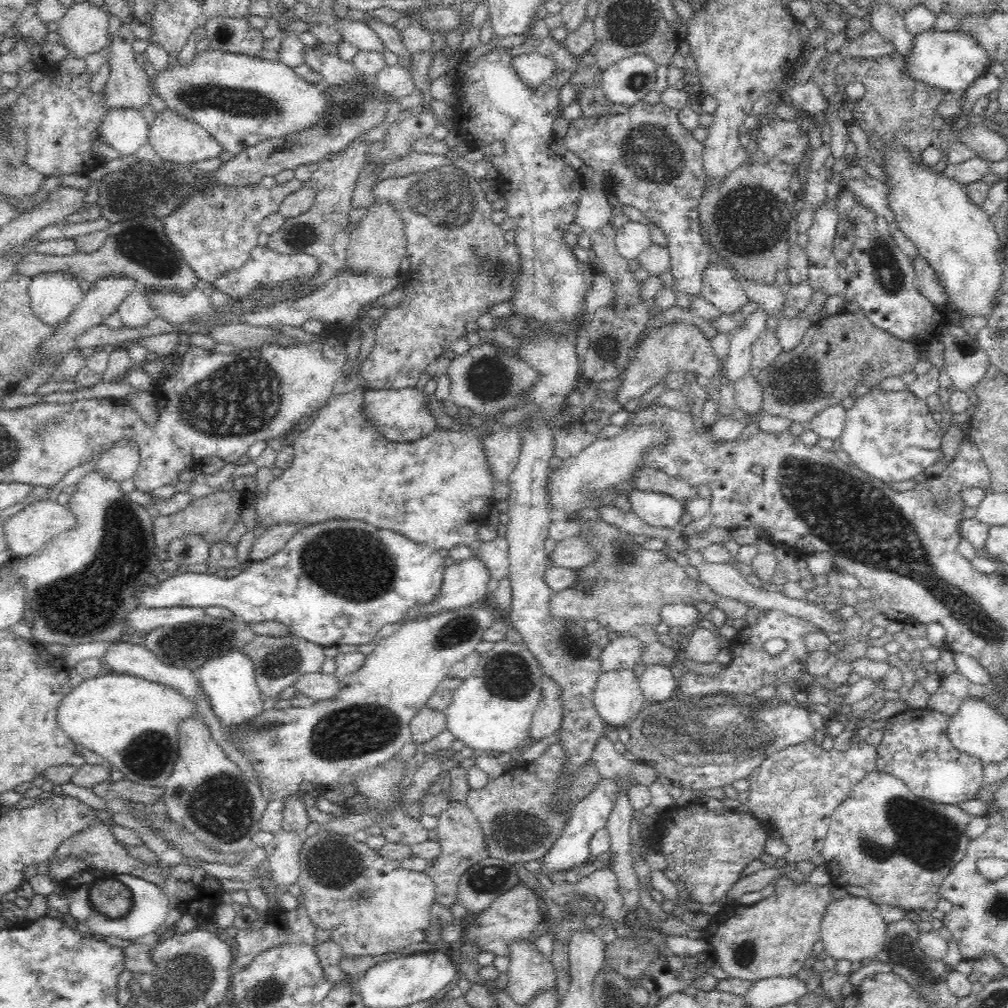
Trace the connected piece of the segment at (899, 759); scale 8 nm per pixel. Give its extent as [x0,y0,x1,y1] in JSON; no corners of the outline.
[876,708,985,804]

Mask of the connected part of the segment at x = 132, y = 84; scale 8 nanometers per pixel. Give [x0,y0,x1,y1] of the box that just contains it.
[105,24,151,109]

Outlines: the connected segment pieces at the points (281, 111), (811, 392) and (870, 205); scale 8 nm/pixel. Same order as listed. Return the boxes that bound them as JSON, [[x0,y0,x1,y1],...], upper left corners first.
[[154,50,330,157],[750,310,919,424],[837,176,898,228]]

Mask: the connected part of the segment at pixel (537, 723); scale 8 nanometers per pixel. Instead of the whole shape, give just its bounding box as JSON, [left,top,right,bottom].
[530,673,562,740]

